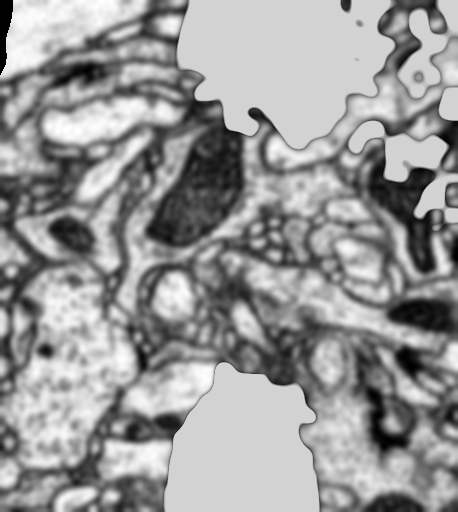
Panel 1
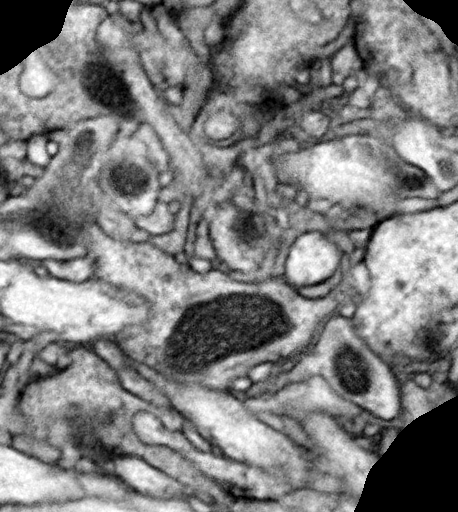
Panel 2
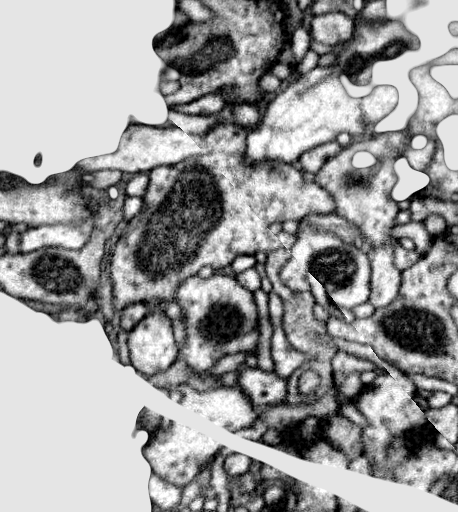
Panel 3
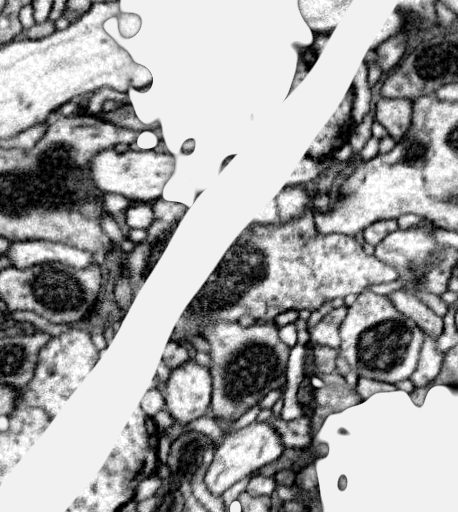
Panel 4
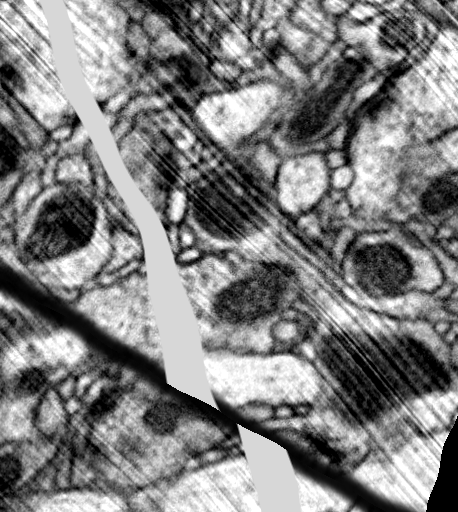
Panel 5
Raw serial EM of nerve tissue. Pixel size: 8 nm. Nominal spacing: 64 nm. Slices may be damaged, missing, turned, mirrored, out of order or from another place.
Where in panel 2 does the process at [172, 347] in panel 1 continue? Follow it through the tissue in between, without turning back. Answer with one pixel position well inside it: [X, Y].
[340, 218]

